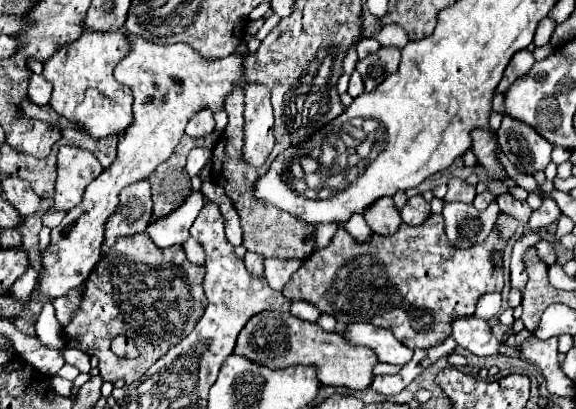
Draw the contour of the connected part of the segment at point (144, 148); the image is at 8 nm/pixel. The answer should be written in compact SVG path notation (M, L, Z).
M124 27L122 33L128 37L130 53L116 65L114 77L118 83L132 89L134 121L118 141L114 163L88 185L82 203L68 211L62 223L52 229L50 245L42 257L44 271L40 273L40 289L52 299L66 295L66 291L84 283L98 263L100 245L104 239L102 227L118 207L118 193L130 183L148 179L158 163L166 161L172 155L174 147L180 143L188 119L204 107L212 111L220 109L224 105L224 99L230 95L234 81L242 75L242 57L230 55L226 59L210 63L184 43L150 43L142 37L128 35Z

